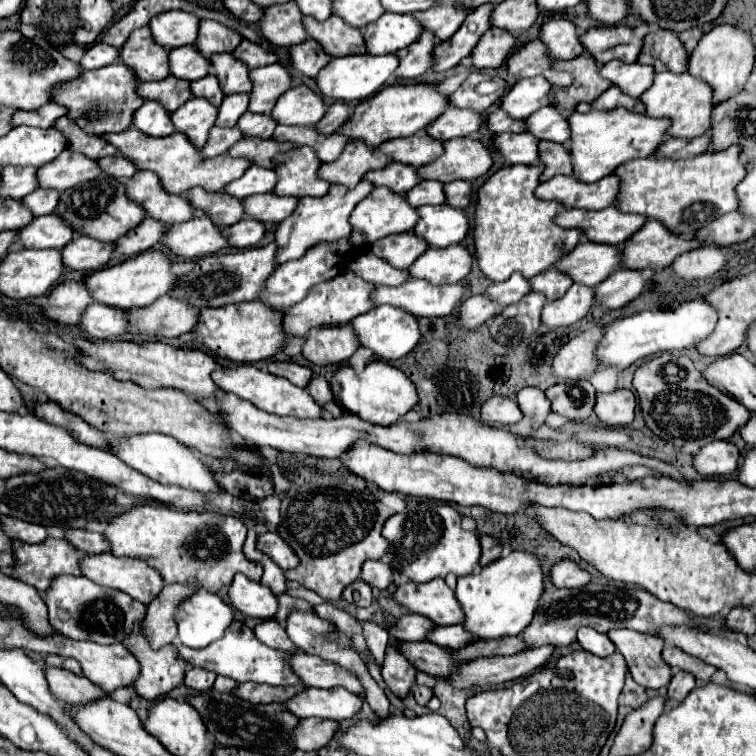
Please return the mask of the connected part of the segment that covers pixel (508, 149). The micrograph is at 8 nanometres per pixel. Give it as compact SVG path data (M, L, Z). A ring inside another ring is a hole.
M496 134L492 144L508 164L538 164L538 140L532 134Z

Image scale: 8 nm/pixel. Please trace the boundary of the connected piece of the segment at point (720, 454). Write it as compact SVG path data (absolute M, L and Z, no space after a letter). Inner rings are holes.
M720 440L700 448L694 454L692 466L702 476L732 476L738 468L738 448L732 442Z

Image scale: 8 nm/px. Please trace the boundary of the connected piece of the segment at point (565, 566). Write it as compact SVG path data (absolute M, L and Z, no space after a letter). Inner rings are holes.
M562 560L558 564L552 566L550 570L550 582L556 588L580 588L584 584L588 584L592 580L592 576L586 570L580 570L580 566L576 566L574 562Z

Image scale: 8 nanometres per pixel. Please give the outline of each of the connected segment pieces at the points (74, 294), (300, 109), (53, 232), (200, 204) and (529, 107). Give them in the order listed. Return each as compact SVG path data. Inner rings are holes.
M64 280L50 290L50 294L40 302L40 308L52 322L74 326L88 304L92 304L88 290L84 290L80 282Z
M300 84L290 88L286 94L282 94L272 108L270 116L278 124L288 126L314 126L324 116L324 110L328 106L320 98L320 94L312 92L308 86Z
M54 214L38 216L28 226L18 230L18 240L24 244L24 248L56 248L62 250L66 242L74 236L60 218Z
M192 188L186 192L186 200L198 210L204 210L216 226L232 226L244 216L242 200L228 198L224 192L206 192L202 188Z
M522 78L510 88L510 92L502 96L500 108L510 118L524 120L538 108L548 106L552 90L554 90L552 84L544 78Z

